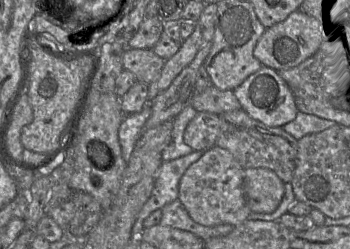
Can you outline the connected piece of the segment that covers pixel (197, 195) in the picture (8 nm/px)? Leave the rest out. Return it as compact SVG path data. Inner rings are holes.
M215 145L185 171L179 182L178 200L192 220L200 225L230 224L236 227L251 213L243 188L244 171L228 150Z

